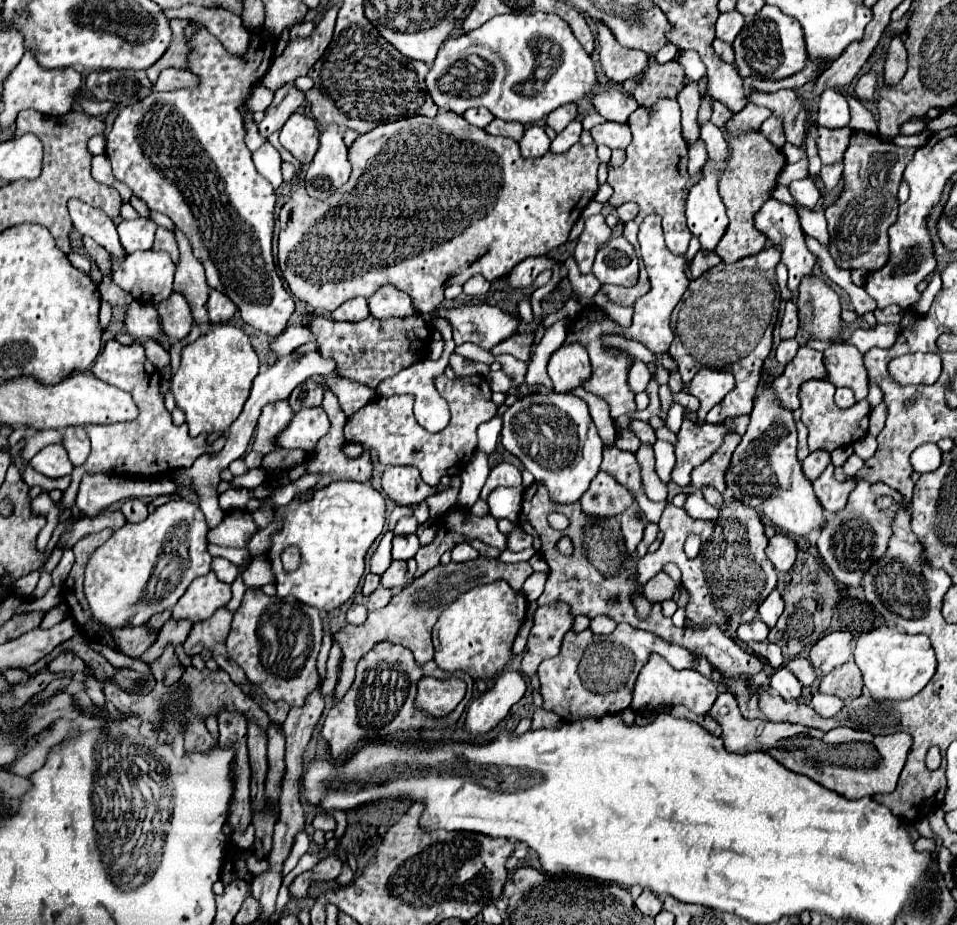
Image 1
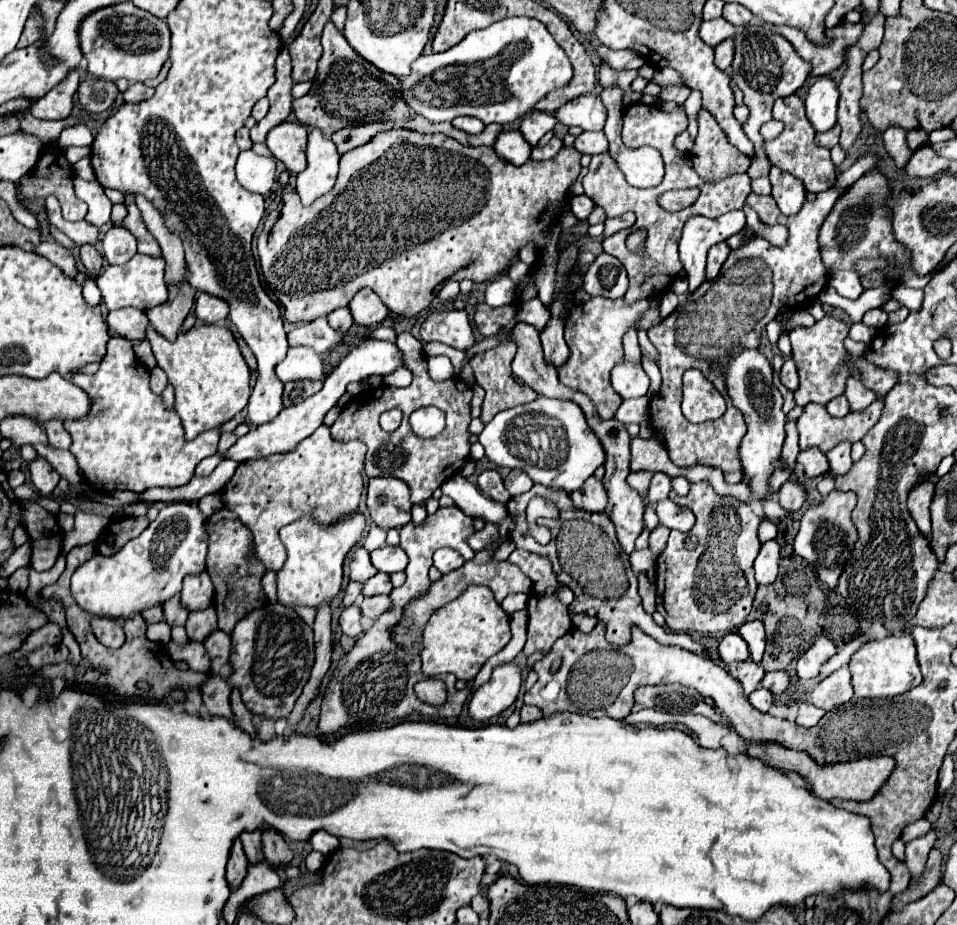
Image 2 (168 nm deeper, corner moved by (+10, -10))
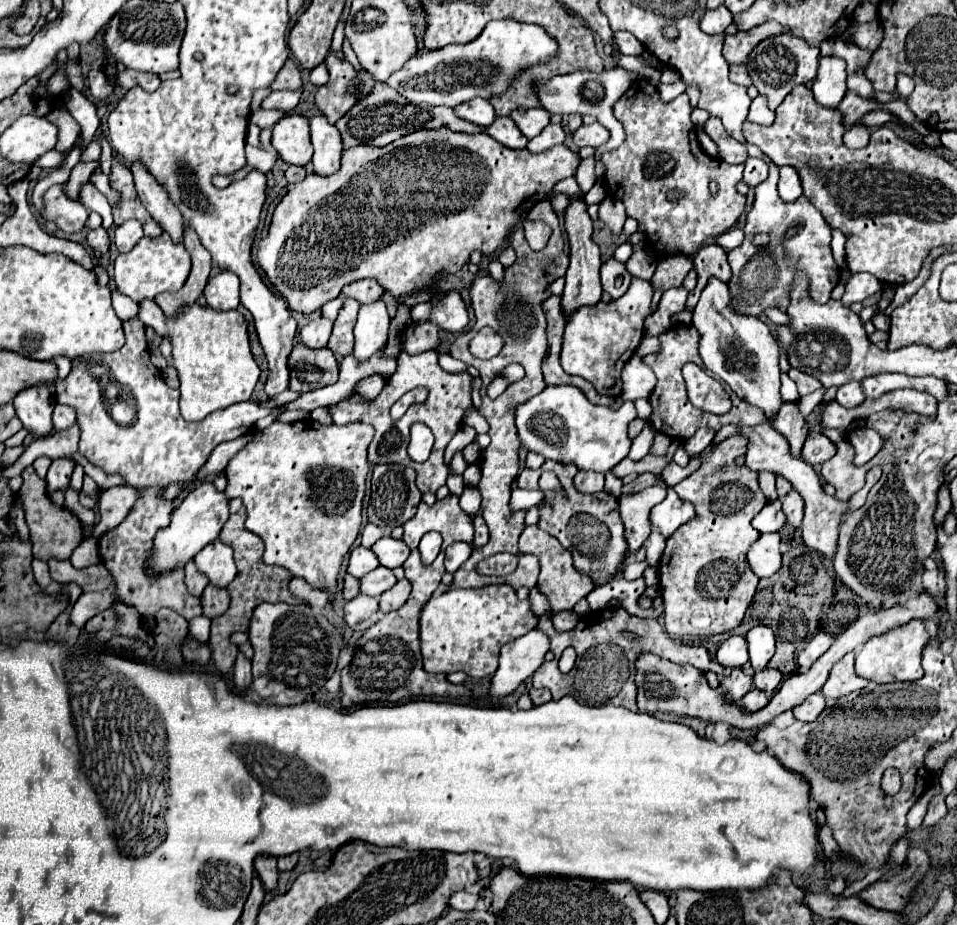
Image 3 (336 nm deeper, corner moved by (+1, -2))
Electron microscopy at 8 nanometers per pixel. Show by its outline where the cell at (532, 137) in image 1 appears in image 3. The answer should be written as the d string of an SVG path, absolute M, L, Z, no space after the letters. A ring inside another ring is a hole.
M498 117L486 129L486 133L510 149L524 149L528 143L528 139L522 135L522 131L518 131L518 127L510 117Z

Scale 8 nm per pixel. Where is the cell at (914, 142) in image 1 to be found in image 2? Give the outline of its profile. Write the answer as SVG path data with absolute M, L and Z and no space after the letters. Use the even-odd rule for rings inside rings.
M889 127L889 129L885 129L885 133L883 133L885 147L887 147L887 151L891 153L891 157L895 159L899 171L905 167L907 159L911 157L909 147L907 147L907 139L905 139L905 133L907 133L907 131L905 131L905 129L899 129L899 127Z

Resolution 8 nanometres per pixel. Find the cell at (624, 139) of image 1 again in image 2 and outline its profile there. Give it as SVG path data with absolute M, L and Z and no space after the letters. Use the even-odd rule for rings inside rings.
M583 131L583 133L575 139L573 147L575 147L577 151L581 151L581 153L587 153L587 155L599 155L599 153L605 153L605 151L607 151L609 143L607 143L607 137L605 137L603 131L599 131L599 133Z

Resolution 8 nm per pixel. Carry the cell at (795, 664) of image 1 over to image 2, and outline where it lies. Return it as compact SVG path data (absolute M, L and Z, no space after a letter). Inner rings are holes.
M777 671L777 673L765 673L765 677L761 679L759 687L769 689L773 695L779 695L789 687L789 683L791 683L789 675L785 671Z

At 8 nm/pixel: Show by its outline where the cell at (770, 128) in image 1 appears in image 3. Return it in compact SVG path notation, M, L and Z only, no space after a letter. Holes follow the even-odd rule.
M756 97L750 105L750 113L748 113L748 121L752 123L758 123L758 125L772 125L776 119L776 113L770 111L766 107L766 99L764 97Z

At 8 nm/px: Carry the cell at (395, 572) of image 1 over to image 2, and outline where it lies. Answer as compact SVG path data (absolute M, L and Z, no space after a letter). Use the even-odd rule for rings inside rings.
M377 573L377 575L373 575L373 577L363 585L361 595L363 595L363 597L389 595L389 593L391 593L391 589L393 589L393 585L391 585L389 575L385 575L385 573Z

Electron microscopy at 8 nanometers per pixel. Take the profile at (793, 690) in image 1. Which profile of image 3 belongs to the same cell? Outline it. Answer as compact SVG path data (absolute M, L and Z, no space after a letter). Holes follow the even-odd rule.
M752 689L744 699L742 699L742 705L748 709L748 711L758 711L762 707L766 707L768 703L768 695L764 691L758 691L758 689Z

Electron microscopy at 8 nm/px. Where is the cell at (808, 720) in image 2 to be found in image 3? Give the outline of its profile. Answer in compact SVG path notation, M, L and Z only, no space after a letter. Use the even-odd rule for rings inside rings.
M814 693L814 695L806 697L804 703L800 703L798 707L794 707L792 713L794 713L794 717L800 719L800 721L814 721L814 719L822 713L824 707L826 707L824 695L822 695L822 693Z

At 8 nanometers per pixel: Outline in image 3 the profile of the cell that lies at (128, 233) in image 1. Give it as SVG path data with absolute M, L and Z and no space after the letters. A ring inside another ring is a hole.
M126 221L120 227L116 227L116 249L120 253L128 253L132 247L136 247L136 243L142 239L142 225L138 221Z

